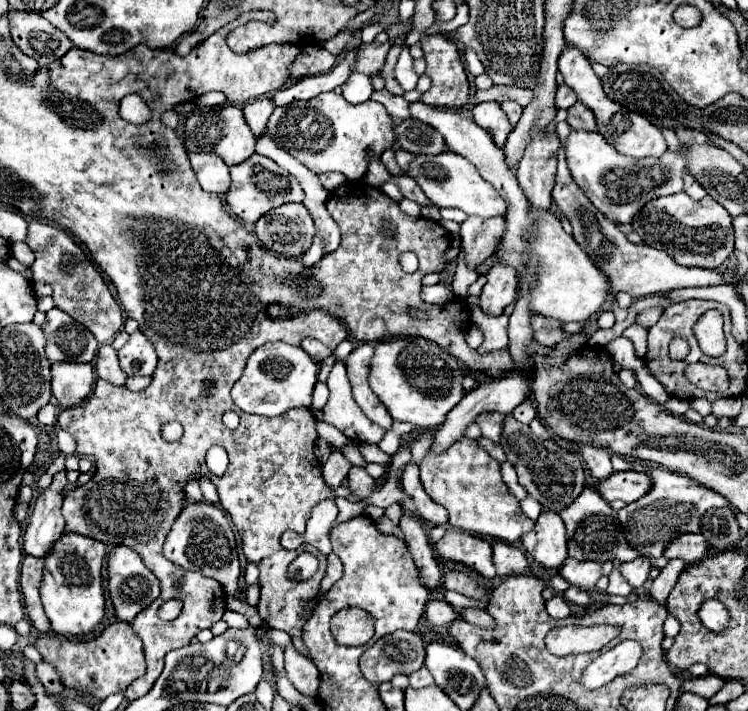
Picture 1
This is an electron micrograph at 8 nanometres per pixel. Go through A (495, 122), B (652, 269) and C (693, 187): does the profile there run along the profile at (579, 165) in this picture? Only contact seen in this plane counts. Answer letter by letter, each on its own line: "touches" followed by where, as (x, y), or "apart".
A: apart
B: touches (567, 164)
C: touches (682, 181)

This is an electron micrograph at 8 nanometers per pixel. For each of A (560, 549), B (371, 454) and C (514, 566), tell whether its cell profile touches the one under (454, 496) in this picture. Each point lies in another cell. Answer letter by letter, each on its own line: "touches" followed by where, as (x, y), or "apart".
A: touches (528, 531)
B: apart
C: touches (504, 541)

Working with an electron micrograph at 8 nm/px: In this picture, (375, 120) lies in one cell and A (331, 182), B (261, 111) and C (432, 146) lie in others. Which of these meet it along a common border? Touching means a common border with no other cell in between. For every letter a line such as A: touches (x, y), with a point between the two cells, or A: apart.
A: touches (335, 171)
B: touches (268, 119)
C: touches (395, 134)

